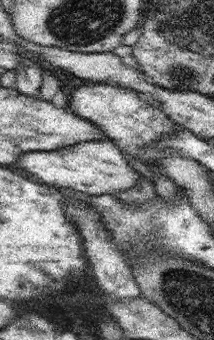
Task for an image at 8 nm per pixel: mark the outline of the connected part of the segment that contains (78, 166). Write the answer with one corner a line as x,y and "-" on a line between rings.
89,141
89,143
77,143
73,147
63,147
57,151
21,153
19,165
47,185
69,187
75,191
83,191
87,195
125,191
137,183
137,173
129,167
127,159
119,153
115,143
111,141

